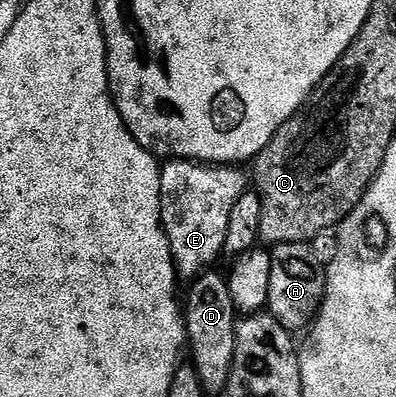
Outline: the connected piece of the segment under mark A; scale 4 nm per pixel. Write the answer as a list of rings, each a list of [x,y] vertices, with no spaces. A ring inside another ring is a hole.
[[[277,243],[271,248],[270,297],[266,311],[289,333],[311,328],[324,301],[326,267],[323,262],[320,264],[312,249],[307,243]]]

